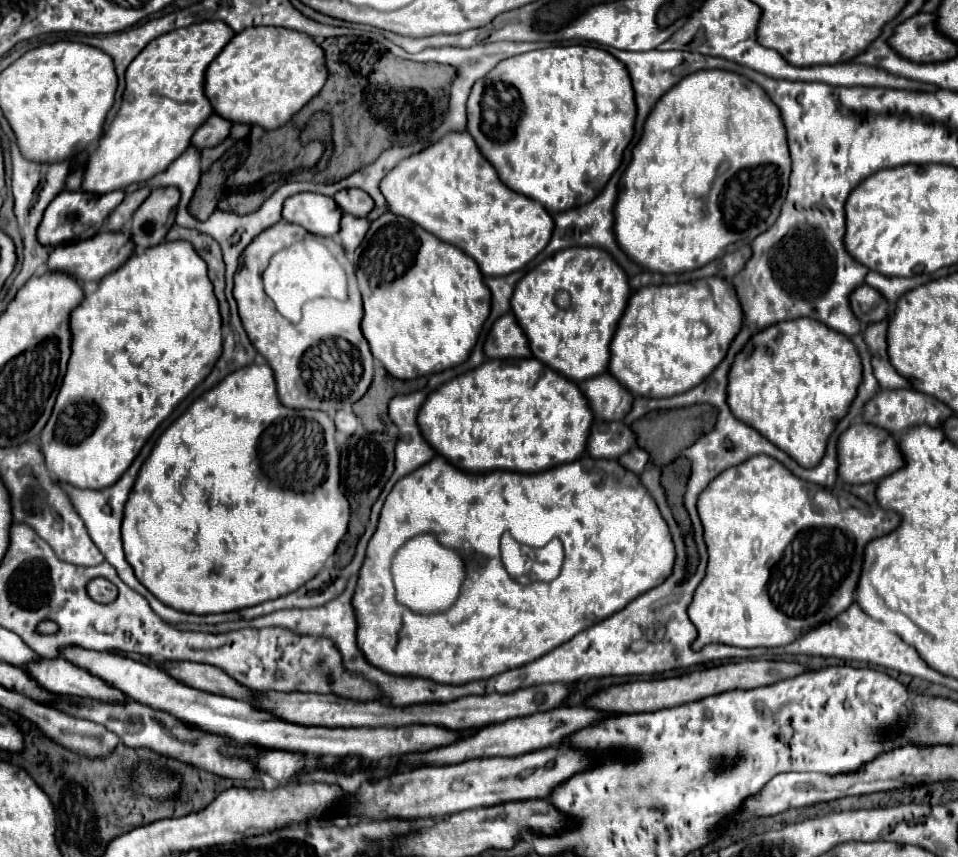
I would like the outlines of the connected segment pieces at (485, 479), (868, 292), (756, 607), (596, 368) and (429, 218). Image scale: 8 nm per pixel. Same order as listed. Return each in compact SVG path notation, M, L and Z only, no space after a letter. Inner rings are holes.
M435 456L413 474L401 478L381 508L379 524L369 540L353 596L357 646L371 666L385 670L387 674L429 678L441 684L485 680L541 658L543 654L571 640L581 630L625 608L631 600L661 584L671 574L673 562L675 548L657 504L641 486L639 476L625 470L615 460L595 460L581 456L575 462L567 462L537 474L505 470L469 474L451 466L443 456ZM423 532L433 532L445 542L445 546L461 546L463 552L473 556L477 554L485 560L481 566L475 564L473 572L469 572L469 580L465 580L455 606L437 616L419 616L405 606L399 606L395 602L395 588L389 574L389 564L395 550L409 538ZM503 532L511 532L521 544L535 546L545 546L551 538L559 538L565 544L565 562L561 574L549 584L535 582L521 586L513 582L499 558L499 538Z
M863 284L859 286L851 298L851 310L853 314L863 322L863 324L871 324L871 322L879 322L883 320L887 314L889 314L889 304L887 300L877 292L873 290L871 286Z
M753 456L741 462L741 466L723 470L723 474L699 494L697 514L703 524L709 564L687 608L699 632L693 640L693 650L701 650L713 642L739 648L785 646L811 628L833 620L853 604L867 542L899 526L897 514L893 526L893 510L867 504L845 490L839 490L837 498L829 488L807 482L805 498L805 480L793 476L781 462L769 456Z
M585 246L565 248L543 260L517 282L511 312L525 332L537 360L549 364L567 380L583 382L585 378L599 376L607 370L609 342L627 306L629 292L625 272L605 250ZM559 290L571 294L569 308L559 308L555 304L553 298Z
M467 130L449 132L421 152L403 158L393 170L389 170L389 174L385 174L379 188L387 200L389 212L405 216L439 240L457 246L477 262L485 276L505 276L523 268L547 246L553 232L551 214L539 202L515 194L505 184L501 184L495 168L481 156Z

